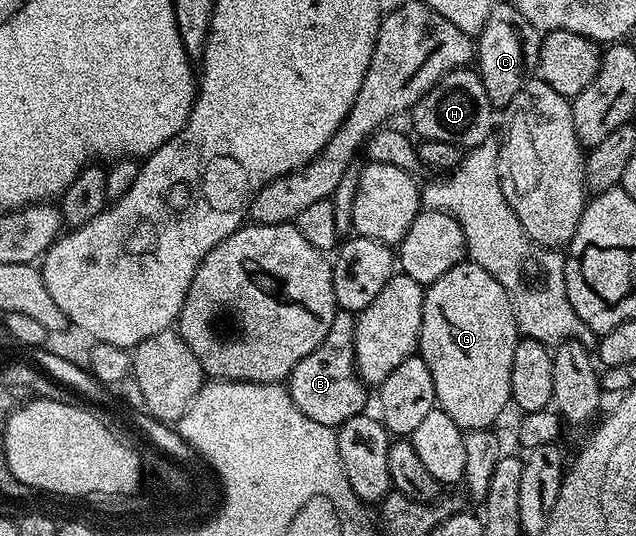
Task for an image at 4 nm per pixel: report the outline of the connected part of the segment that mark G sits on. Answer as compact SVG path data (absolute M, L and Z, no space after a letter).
M464 262L426 285L417 355L433 376L435 403L464 430L491 428L511 399L513 350L521 339L505 286L481 266Z

